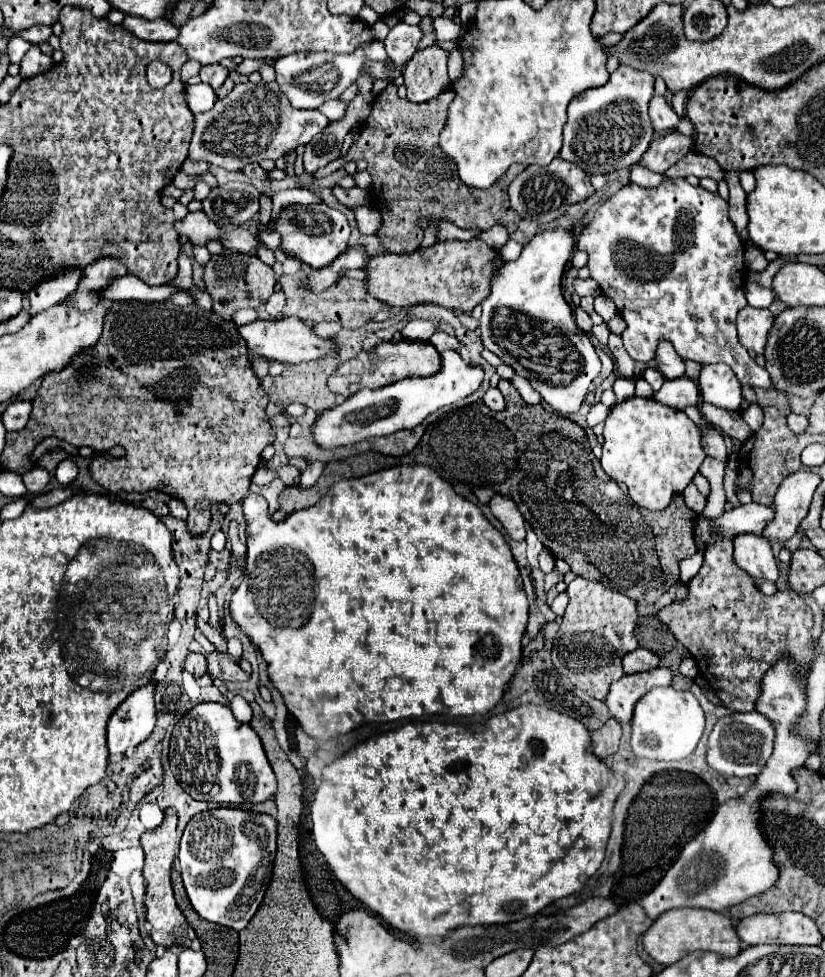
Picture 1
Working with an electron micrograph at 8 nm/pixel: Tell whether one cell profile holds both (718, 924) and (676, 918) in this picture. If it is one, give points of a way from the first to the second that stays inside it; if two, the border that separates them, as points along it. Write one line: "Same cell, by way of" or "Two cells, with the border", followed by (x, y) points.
Same cell, by way of (697, 922)

